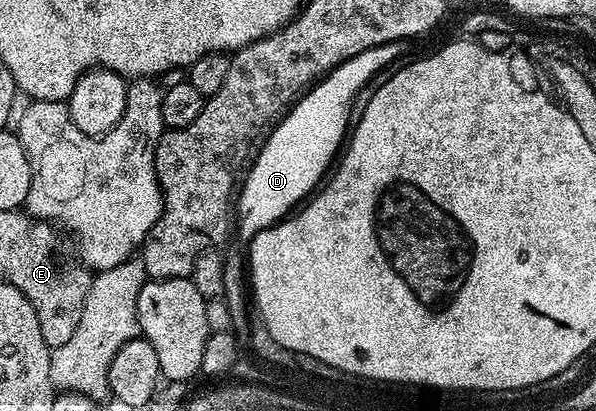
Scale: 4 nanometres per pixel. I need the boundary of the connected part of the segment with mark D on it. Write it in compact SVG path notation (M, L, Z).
M367 53L344 61L335 71L328 73L319 83L314 84L294 104L293 109L282 118L277 129L270 134L270 139L264 145L258 160L254 162L254 168L247 175L246 181L242 184L240 194L236 199L236 231L243 235L243 240L251 240L255 235L265 231L267 227L273 227L275 223L287 218L323 182L324 176L331 170L332 164L335 162L336 156L347 138L348 128L352 123L350 106L353 105L354 98L361 93L362 86L377 71L384 70L390 63L389 57L382 54L386 53Z

